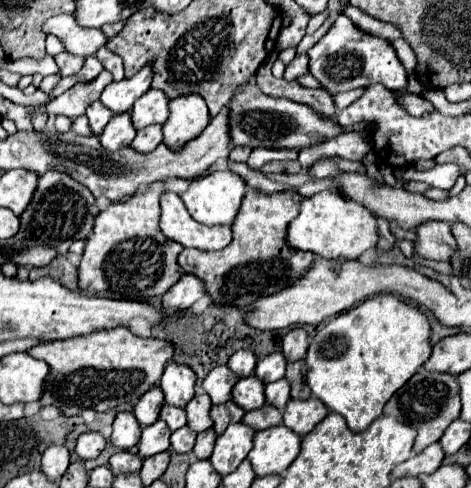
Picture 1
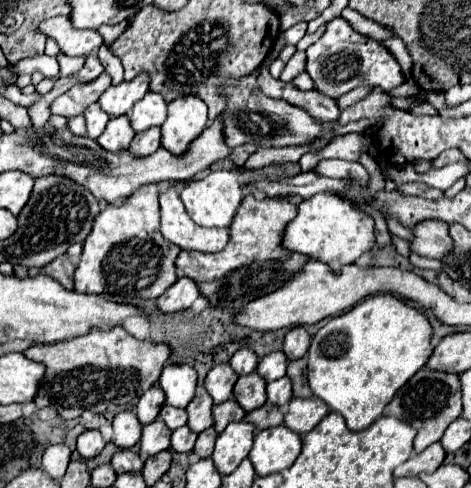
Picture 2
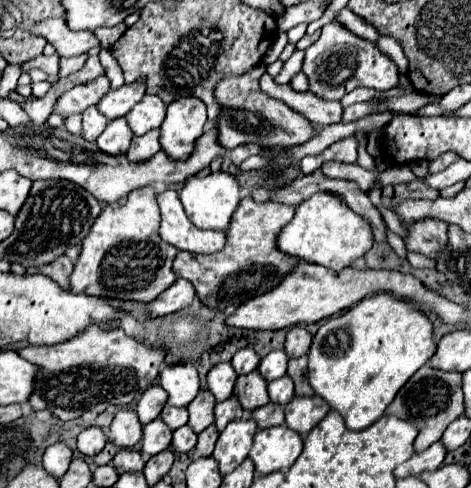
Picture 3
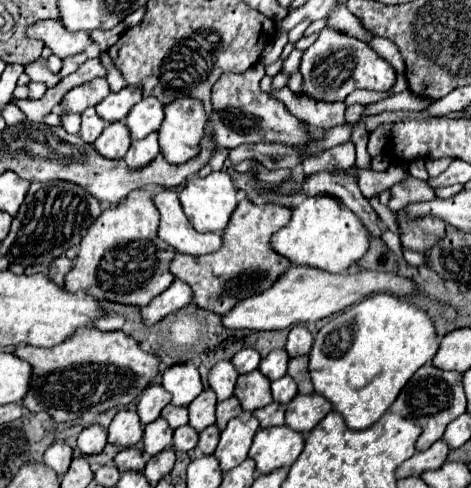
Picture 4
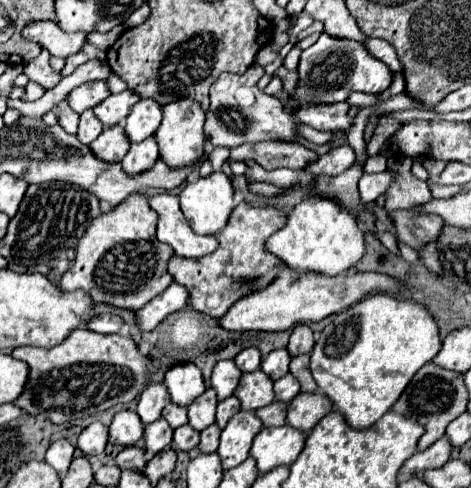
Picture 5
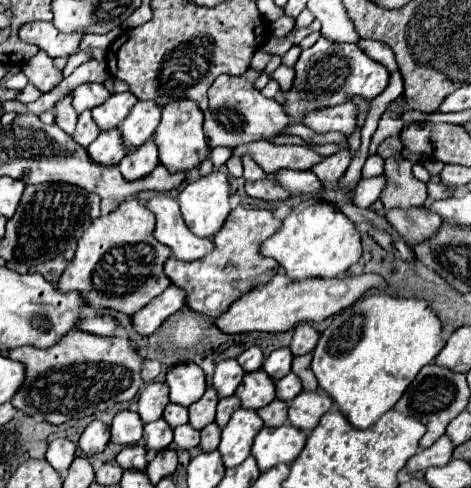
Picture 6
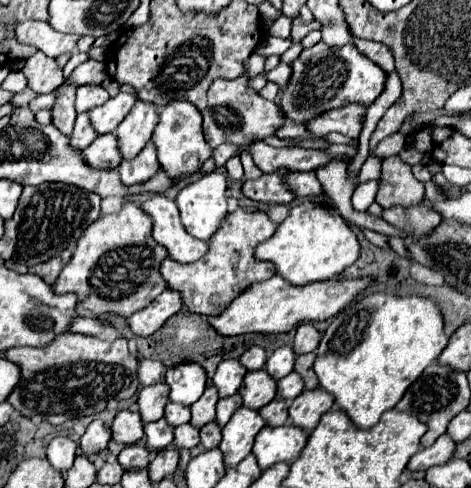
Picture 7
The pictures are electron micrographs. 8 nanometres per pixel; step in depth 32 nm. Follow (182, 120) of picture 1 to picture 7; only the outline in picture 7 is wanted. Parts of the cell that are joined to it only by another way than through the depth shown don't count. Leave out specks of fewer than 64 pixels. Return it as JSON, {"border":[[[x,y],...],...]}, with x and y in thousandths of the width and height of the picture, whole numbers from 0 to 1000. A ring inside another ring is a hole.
{"border":[[[374,205],[365,213],[352,213],[340,225],[340,246],[327,266],[323,291],[335,311],[335,332],[344,348],[357,357],[357,365],[386,365],[395,357],[420,352],[429,336],[450,320],[450,303],[437,295],[429,275],[429,234],[420,221],[399,213],[395,205]]]}

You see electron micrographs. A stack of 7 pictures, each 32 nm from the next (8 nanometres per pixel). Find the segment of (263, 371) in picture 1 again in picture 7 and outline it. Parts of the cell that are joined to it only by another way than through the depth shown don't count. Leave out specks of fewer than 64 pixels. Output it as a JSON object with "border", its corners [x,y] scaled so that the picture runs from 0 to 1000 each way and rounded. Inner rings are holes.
{"border":[[[599,709],[590,717],[577,721],[577,730],[569,734],[565,742],[565,758],[586,775],[603,775],[611,770],[620,758],[624,758],[624,738],[628,738],[628,725],[620,717],[620,709]]]}

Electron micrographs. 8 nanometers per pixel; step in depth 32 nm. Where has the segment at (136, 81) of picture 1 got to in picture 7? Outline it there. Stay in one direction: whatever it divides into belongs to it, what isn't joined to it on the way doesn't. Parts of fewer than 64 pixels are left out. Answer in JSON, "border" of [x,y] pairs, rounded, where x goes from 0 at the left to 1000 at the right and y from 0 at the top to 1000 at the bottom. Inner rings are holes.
{"border":[[[255,189],[246,201],[234,201],[225,213],[195,221],[187,230],[191,238],[191,254],[204,266],[204,275],[234,275],[246,266],[246,258],[268,242],[268,234],[280,225],[285,217],[285,201],[268,189]]]}

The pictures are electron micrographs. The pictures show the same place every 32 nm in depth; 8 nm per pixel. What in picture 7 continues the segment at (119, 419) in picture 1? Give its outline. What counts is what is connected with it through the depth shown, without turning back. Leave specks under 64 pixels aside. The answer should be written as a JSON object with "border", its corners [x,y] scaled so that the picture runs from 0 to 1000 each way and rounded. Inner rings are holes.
{"border":[[[259,840],[246,848],[238,869],[238,902],[255,910],[289,910],[306,893],[301,857],[293,844]]]}

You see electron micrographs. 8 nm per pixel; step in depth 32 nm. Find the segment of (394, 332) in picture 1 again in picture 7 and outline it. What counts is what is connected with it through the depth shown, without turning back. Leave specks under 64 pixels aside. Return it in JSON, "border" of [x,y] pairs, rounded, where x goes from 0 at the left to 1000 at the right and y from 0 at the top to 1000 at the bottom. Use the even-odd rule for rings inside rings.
{"border":[[[790,598],[752,615],[709,648],[675,705],[667,758],[679,791],[709,811],[713,828],[747,857],[747,865],[764,877],[790,877],[820,840],[841,832],[862,795],[900,762],[909,746],[917,746],[938,725],[947,709],[951,689],[943,684],[943,656],[926,615],[900,607]]]}

